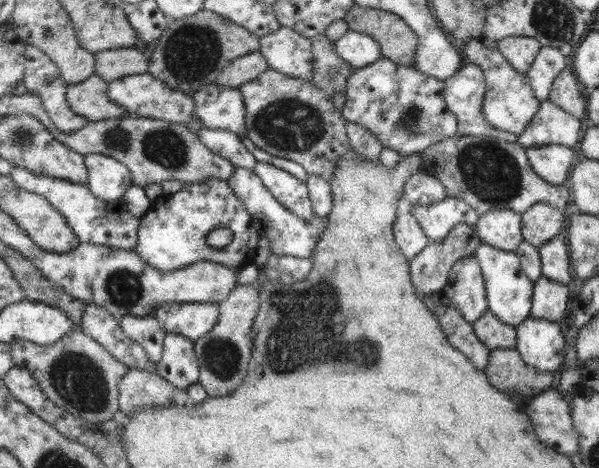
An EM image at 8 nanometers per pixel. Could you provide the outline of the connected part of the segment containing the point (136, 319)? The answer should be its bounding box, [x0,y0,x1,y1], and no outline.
[119,315,166,364]

